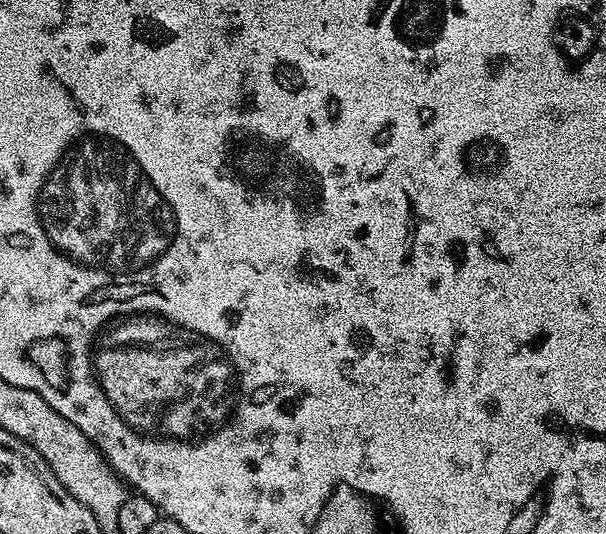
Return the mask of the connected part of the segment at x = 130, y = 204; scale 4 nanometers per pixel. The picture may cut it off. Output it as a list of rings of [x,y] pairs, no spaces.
[[[78,128],[62,144],[62,152],[50,160],[50,168],[42,172],[38,188],[34,188],[34,224],[38,224],[42,240],[50,244],[50,252],[58,260],[66,260],[70,268],[82,268],[82,272],[110,276],[110,280],[130,280],[130,276],[142,276],[142,272],[158,272],[158,264],[182,240],[182,220],[178,220],[178,208],[170,204],[170,196],[154,184],[154,176],[138,160],[138,152],[122,136],[102,132],[102,128]]]

